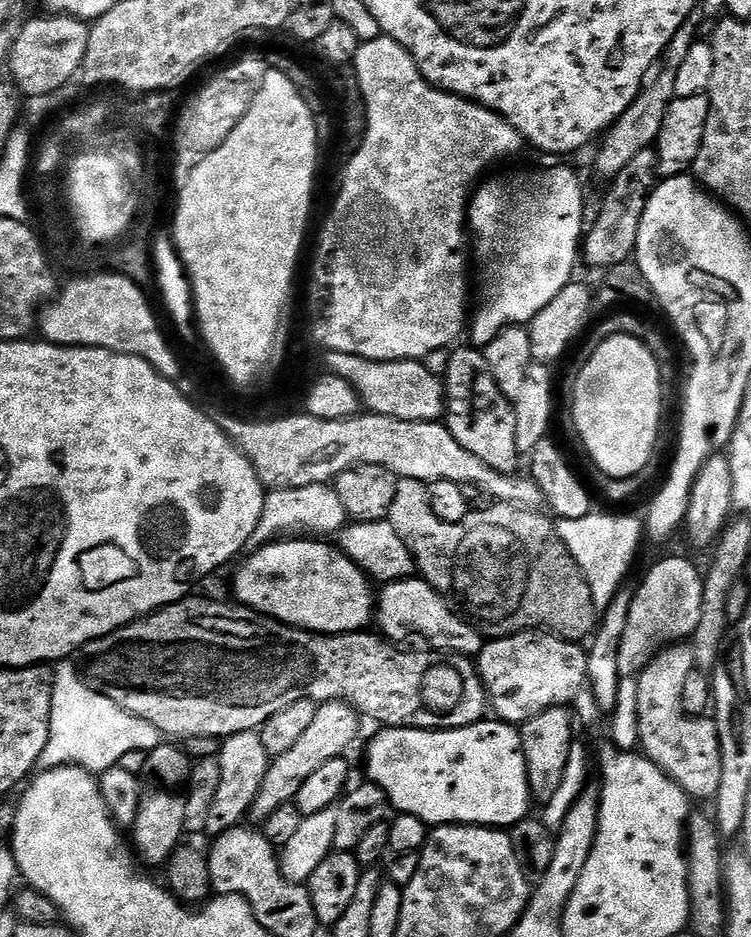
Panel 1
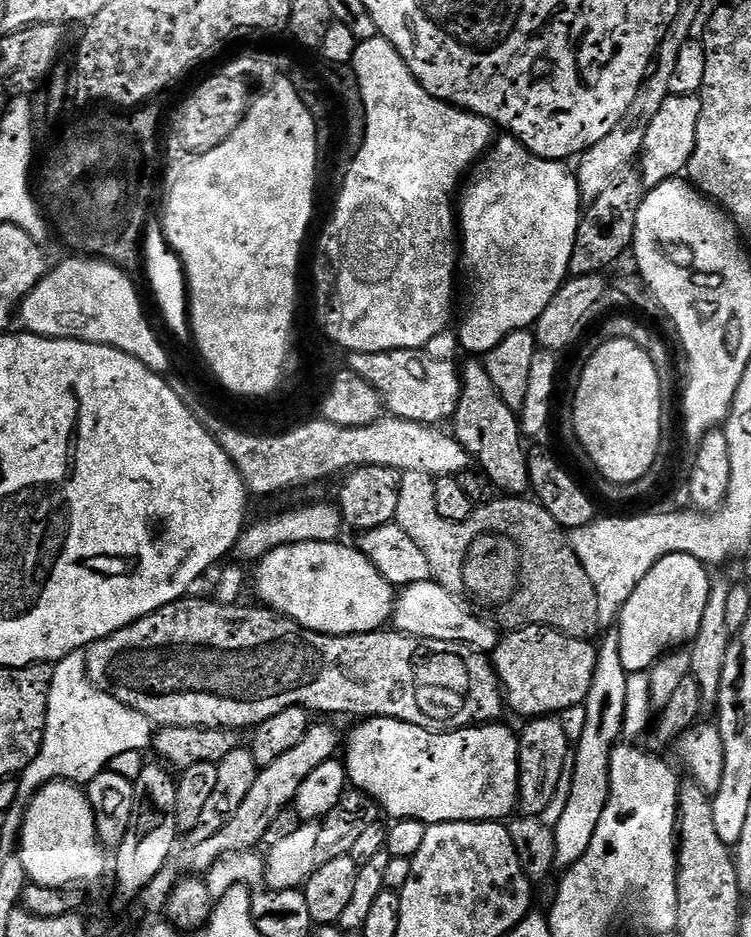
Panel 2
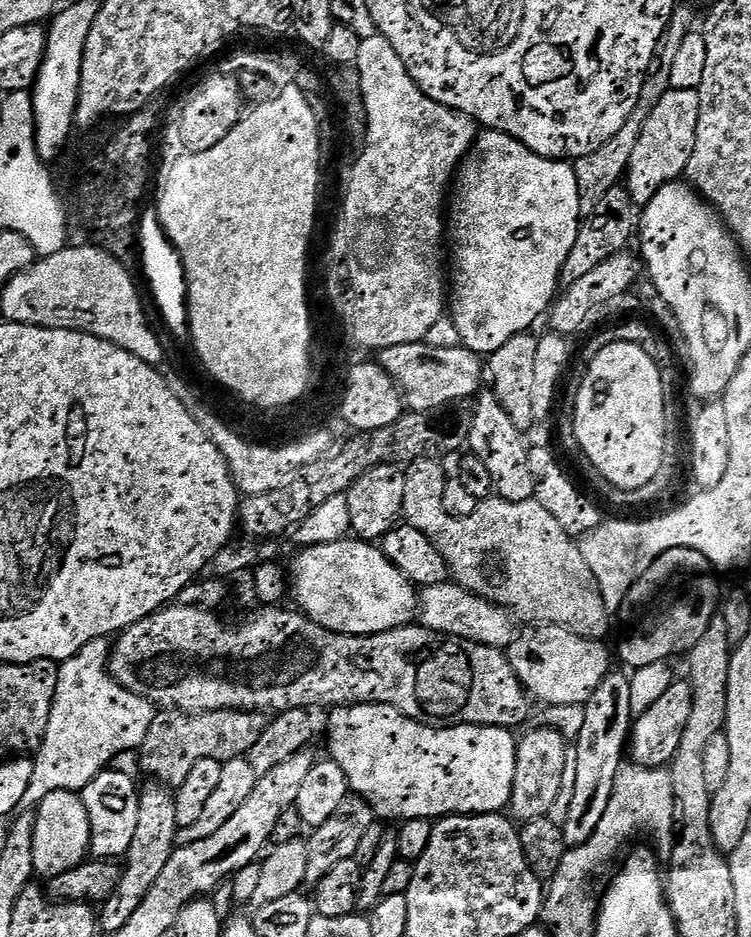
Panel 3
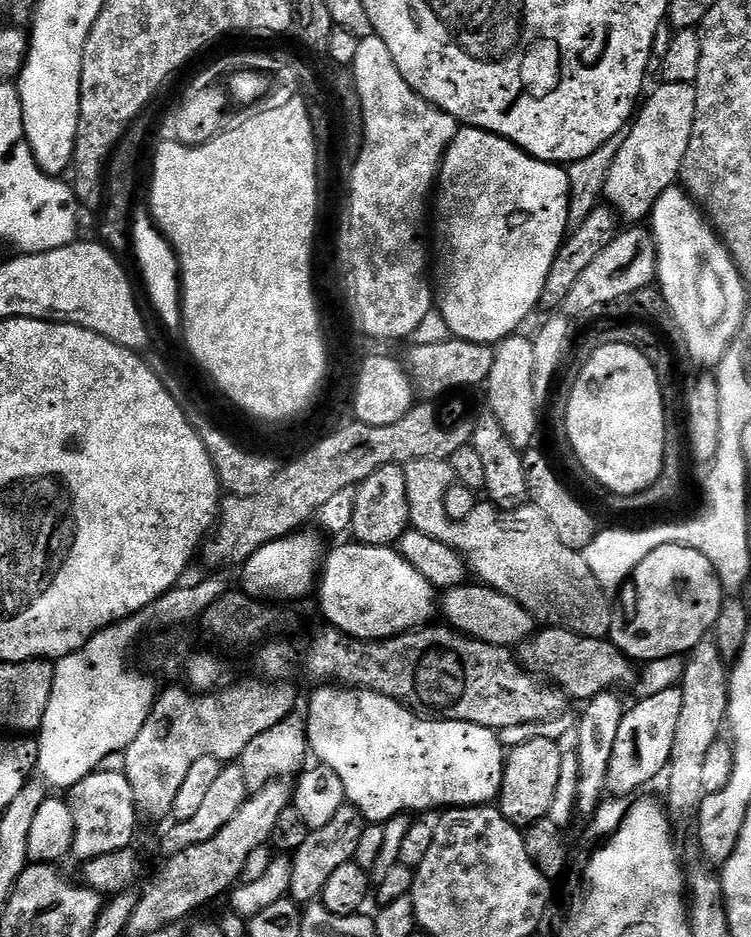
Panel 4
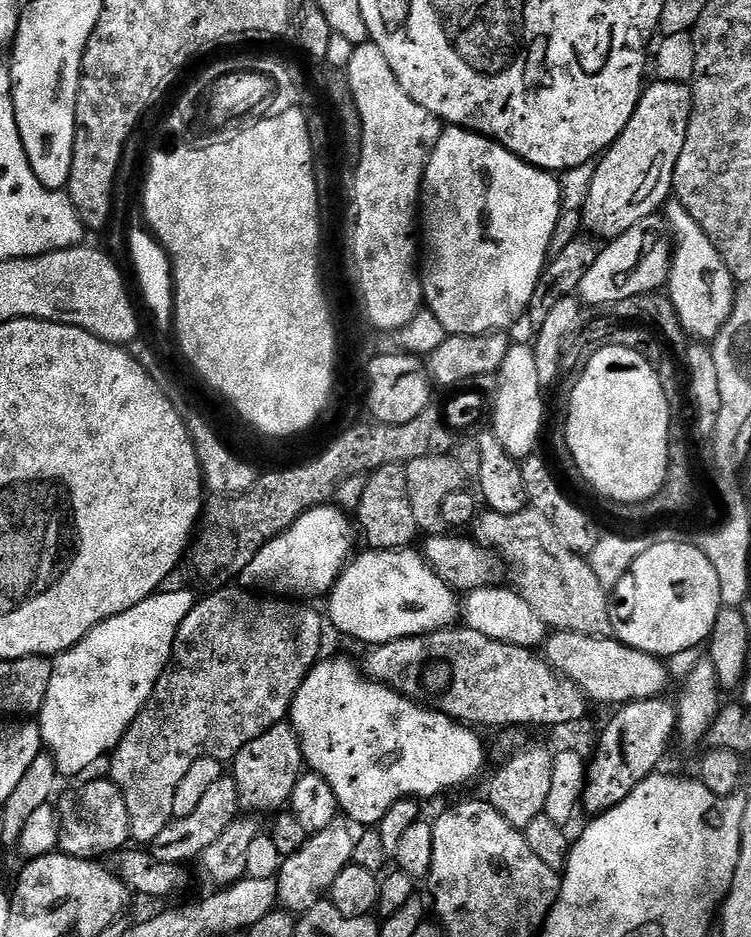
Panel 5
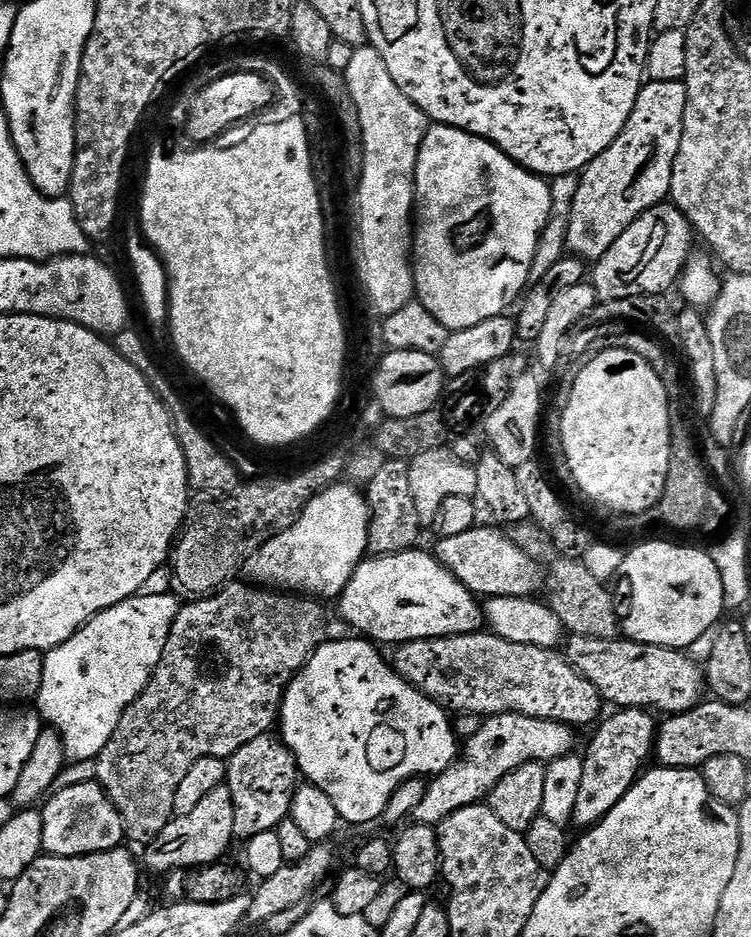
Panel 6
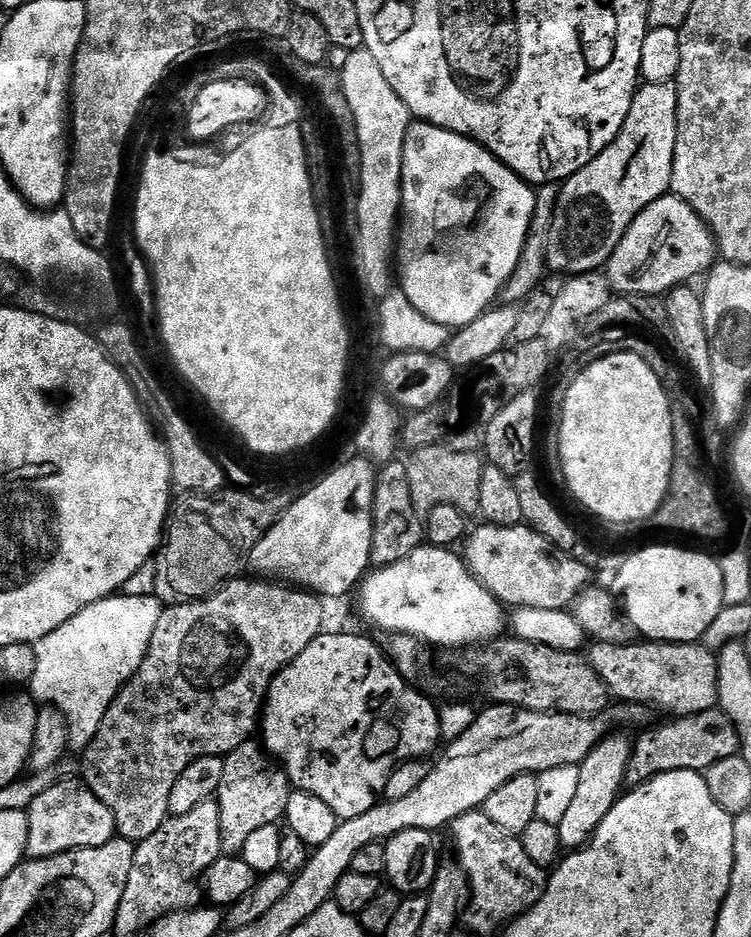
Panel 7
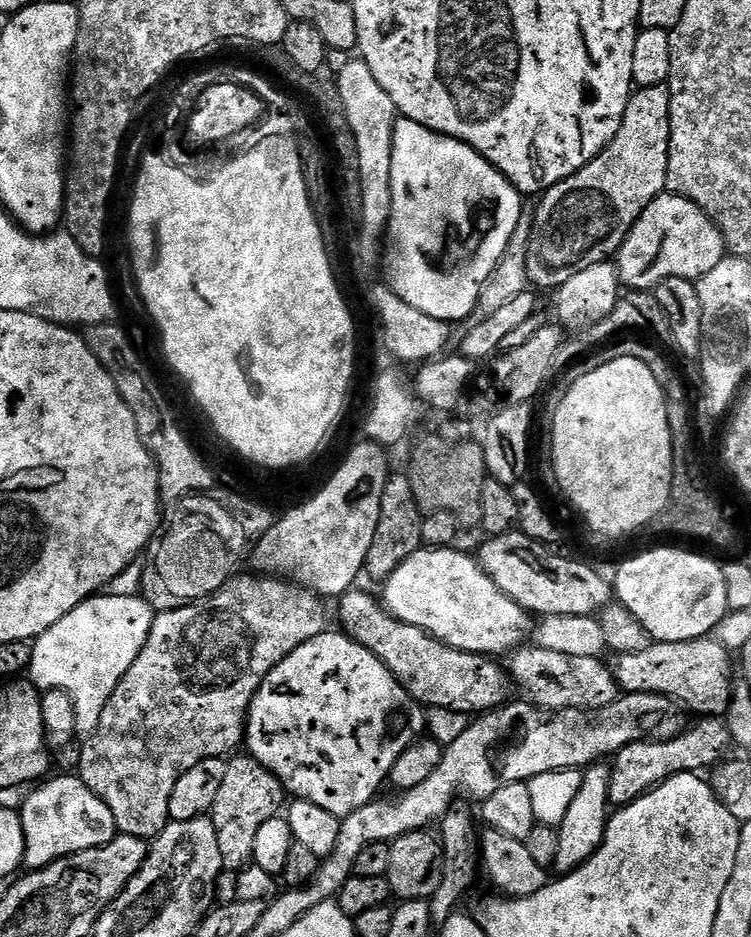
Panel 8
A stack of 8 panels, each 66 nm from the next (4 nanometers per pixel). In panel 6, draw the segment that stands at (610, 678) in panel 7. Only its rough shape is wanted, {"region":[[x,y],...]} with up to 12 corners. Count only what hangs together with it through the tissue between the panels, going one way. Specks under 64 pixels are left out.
{"region":[[572,636],[569,663],[617,709],[691,712],[687,651]]}

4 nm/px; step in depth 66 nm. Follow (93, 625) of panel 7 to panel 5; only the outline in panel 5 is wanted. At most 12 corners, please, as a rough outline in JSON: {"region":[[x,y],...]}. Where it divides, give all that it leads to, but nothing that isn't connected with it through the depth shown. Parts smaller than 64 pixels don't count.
{"region":[[157,591],[52,660],[61,777],[120,745],[197,599]]}

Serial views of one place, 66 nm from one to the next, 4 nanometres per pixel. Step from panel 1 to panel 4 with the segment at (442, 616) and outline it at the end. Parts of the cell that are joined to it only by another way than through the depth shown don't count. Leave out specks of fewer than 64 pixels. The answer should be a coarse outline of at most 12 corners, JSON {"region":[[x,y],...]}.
{"region":[[449,588],[445,621],[486,644],[519,645],[534,618],[492,588]]}

